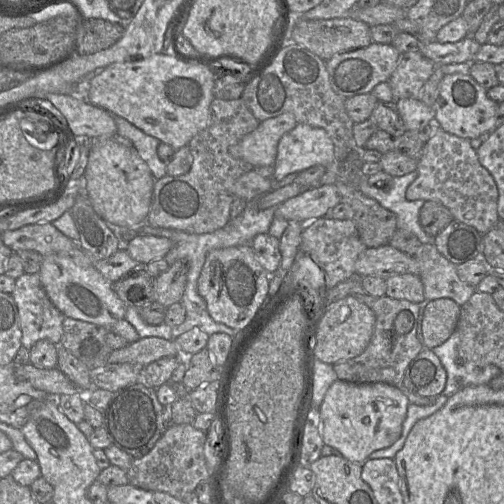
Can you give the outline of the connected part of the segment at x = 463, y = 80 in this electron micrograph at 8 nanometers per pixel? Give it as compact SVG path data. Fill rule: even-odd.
M470 74L444 75L435 102L435 124L448 133L473 140L485 138L495 127L498 103L490 99L487 90Z

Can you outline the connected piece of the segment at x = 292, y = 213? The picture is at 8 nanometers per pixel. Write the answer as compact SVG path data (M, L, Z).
M326 184L307 189L280 204L275 209L274 217L283 217L287 221L296 220L301 223L308 223L325 217L328 211L340 202L342 202L341 196L335 184Z

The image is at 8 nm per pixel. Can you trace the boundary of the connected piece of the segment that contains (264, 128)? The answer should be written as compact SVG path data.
M283 113L259 122L258 127L229 148L236 159L243 160L253 168L274 166L280 138L297 125L291 113Z

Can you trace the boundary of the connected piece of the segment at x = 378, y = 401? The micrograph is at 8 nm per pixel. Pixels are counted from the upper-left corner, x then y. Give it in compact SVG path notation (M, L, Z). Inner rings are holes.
M337 379L325 393L319 408L323 442L337 449L347 460L363 464L372 452L391 446L400 437L409 404L408 398L394 385L350 383Z

